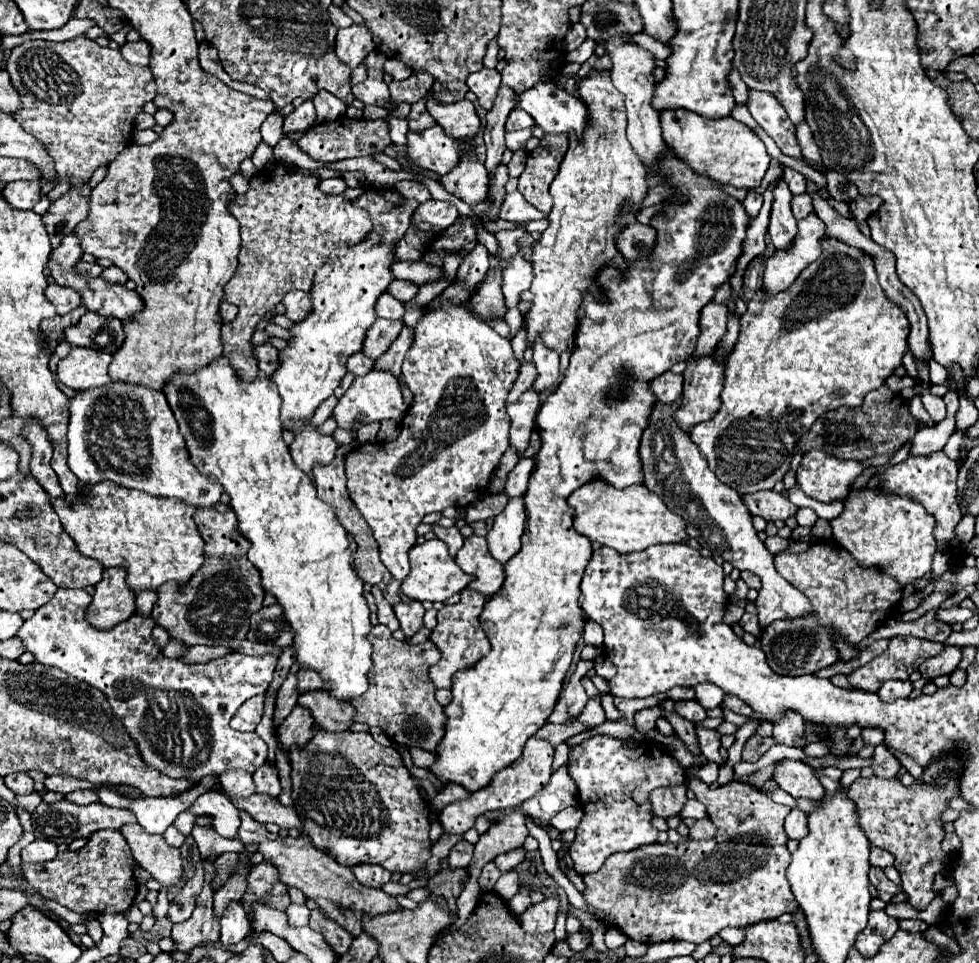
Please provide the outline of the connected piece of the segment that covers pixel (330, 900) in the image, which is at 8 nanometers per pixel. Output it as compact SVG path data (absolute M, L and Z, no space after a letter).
M239 810L241 814L241 830L237 830L237 840L243 842L245 846L257 846L257 850L263 854L265 860L273 862L273 866L279 872L281 882L285 882L287 886L295 886L299 888L307 898L311 898L313 902L317 902L317 906L333 920L337 920L345 930L349 930L355 936L361 934L361 914L381 914L381 912L395 912L401 910L399 902L385 894L379 888L367 888L363 884L359 884L353 876L351 870L339 866L337 862L333 862L329 856L321 854L321 850L317 850L307 836L279 836L279 834L271 834L265 824L257 822L255 818L249 818L249 814L245 814L245 810Z

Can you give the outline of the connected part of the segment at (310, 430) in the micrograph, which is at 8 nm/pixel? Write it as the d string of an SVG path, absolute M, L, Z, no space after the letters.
M287 422L285 428L295 428L295 440L289 446L289 452L297 468L307 476L313 474L313 466L329 464L335 458L335 440L331 436L321 436L309 422Z

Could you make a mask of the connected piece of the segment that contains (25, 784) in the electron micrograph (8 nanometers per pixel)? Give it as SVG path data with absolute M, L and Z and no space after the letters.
M15 772L5 776L5 786L13 790L15 794L31 794L33 792L33 780L25 772Z

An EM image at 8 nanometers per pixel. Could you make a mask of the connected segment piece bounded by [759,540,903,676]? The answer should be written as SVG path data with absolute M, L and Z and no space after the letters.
M817 540L807 552L799 554L779 552L775 554L775 568L791 586L797 586L797 590L813 602L813 612L805 618L773 622L761 634L759 642L771 670L787 676L815 674L821 668L835 664L839 658L833 638L841 634L849 644L859 644L877 628L877 624L883 624L893 616L903 590L891 576L877 568L857 566L853 556L833 540Z

